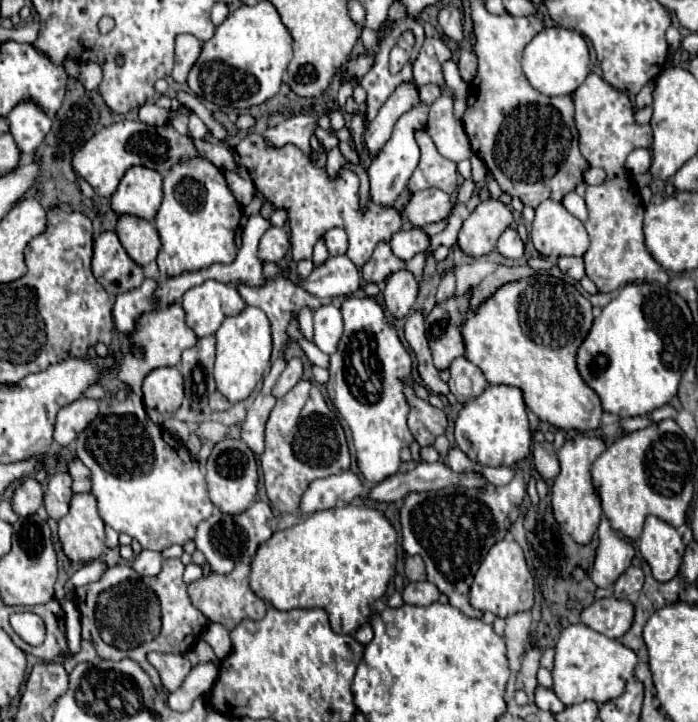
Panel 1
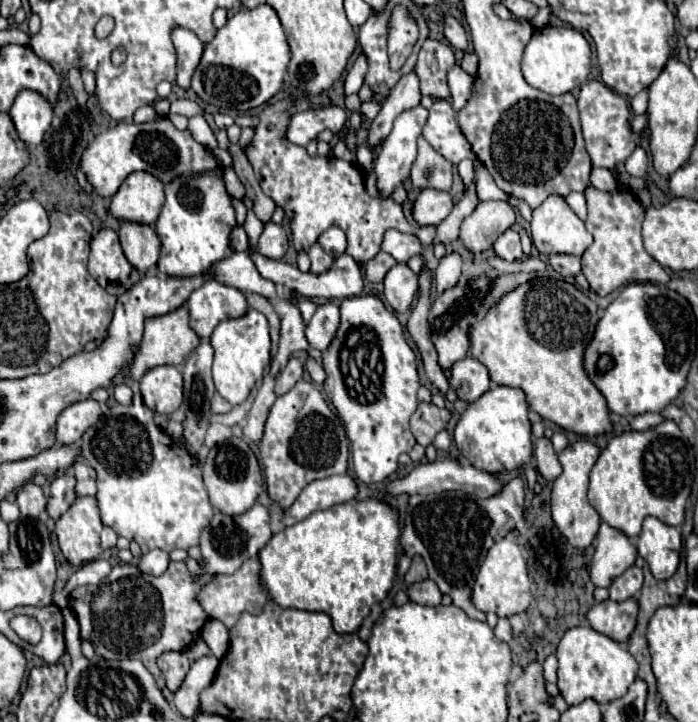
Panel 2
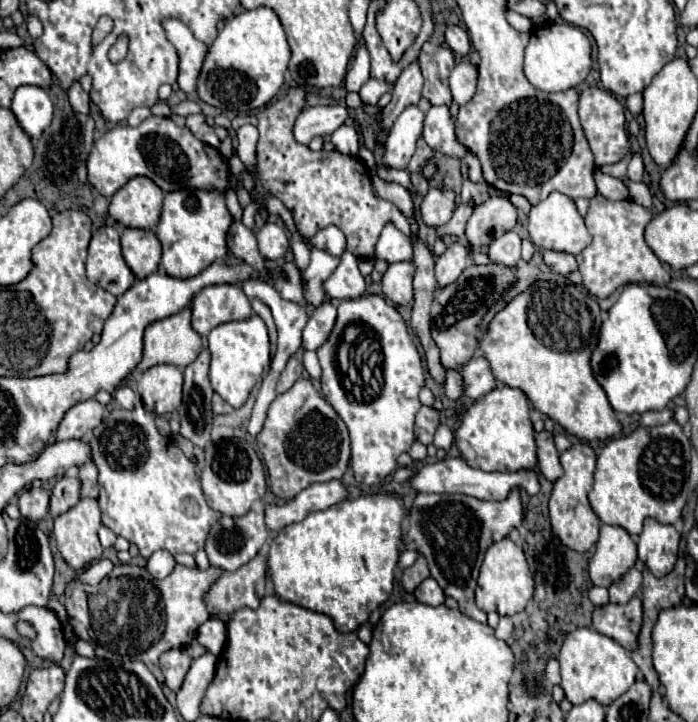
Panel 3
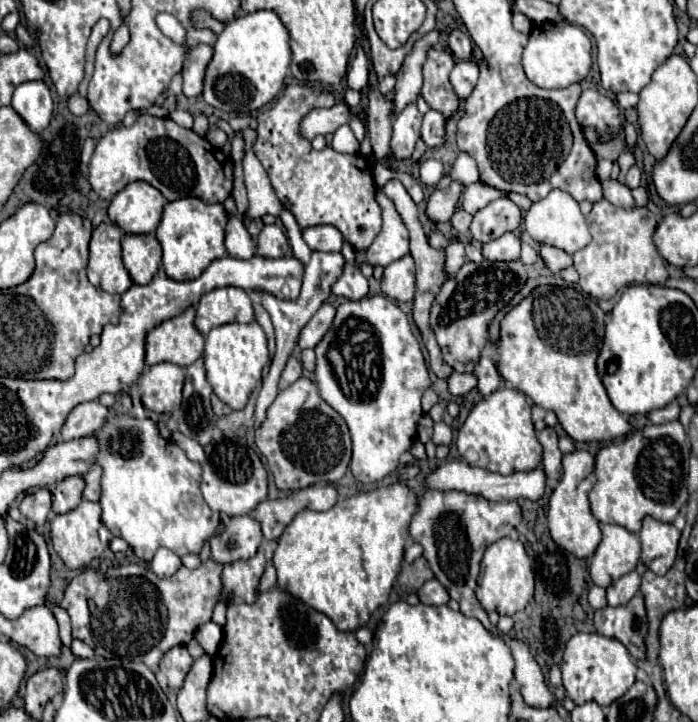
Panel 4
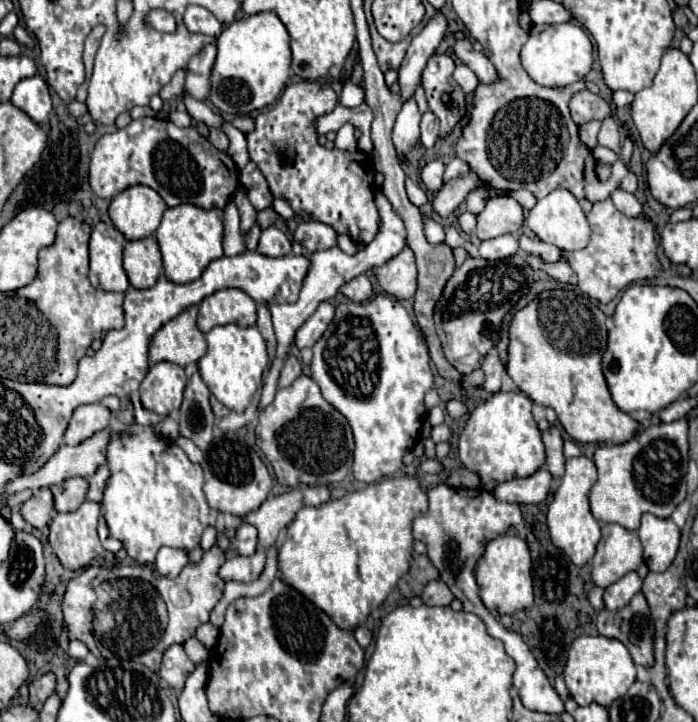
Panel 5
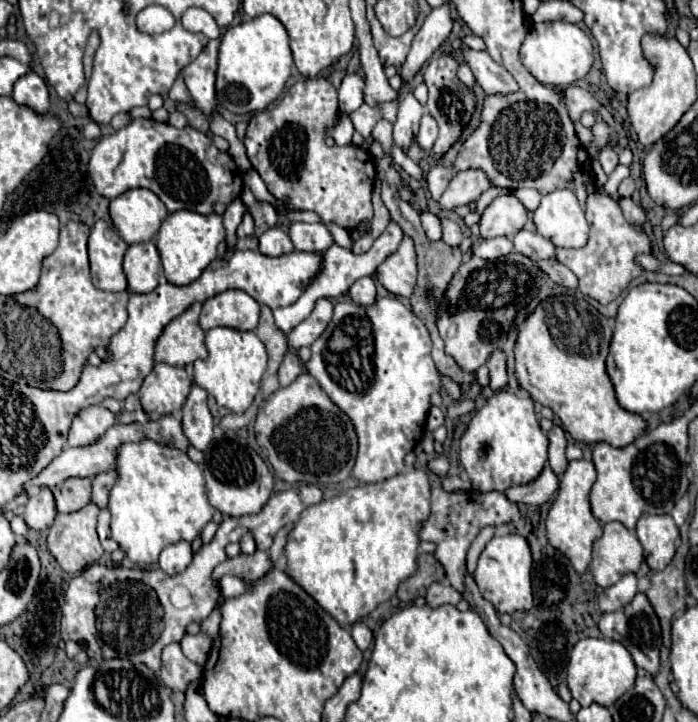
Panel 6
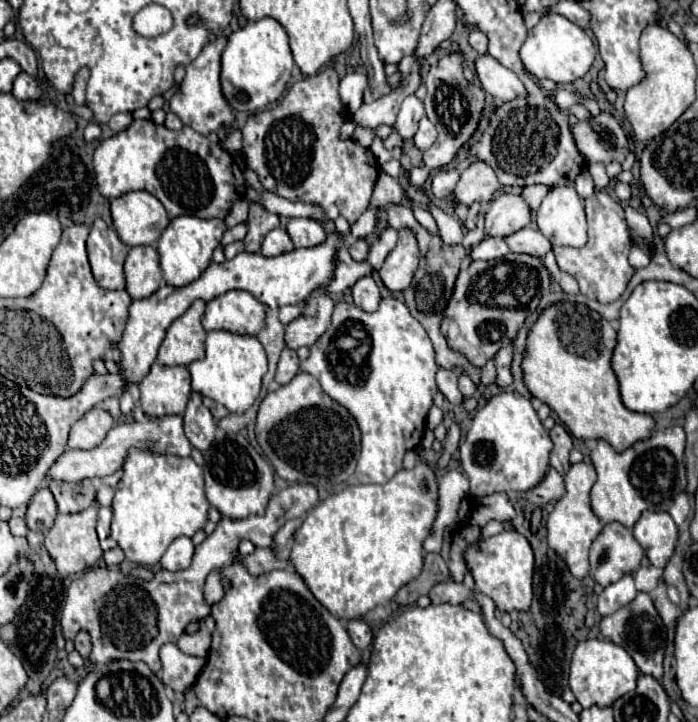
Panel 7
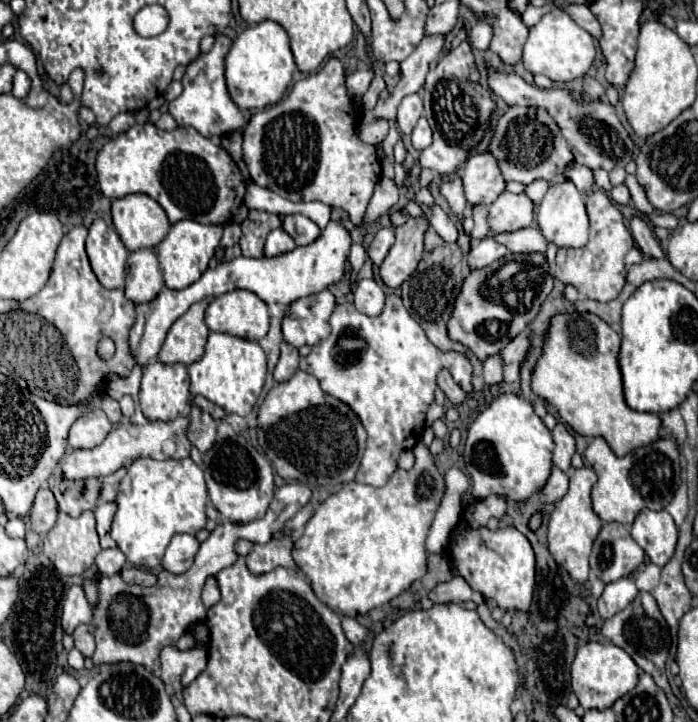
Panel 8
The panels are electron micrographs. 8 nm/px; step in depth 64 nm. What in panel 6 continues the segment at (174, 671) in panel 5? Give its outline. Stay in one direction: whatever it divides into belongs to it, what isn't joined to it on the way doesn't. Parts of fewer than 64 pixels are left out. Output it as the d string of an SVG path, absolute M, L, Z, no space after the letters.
M168 644L162 652L162 670L160 678L166 686L170 686L176 692L184 692L186 686L202 676L202 668L194 662L190 662L180 644Z

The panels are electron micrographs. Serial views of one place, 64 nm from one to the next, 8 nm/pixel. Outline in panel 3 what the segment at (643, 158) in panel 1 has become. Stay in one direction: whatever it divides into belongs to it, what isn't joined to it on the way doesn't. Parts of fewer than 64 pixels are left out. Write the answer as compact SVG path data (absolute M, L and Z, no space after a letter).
M636 152L628 164L628 178L632 182L640 182L644 176L644 162L642 162L642 154Z

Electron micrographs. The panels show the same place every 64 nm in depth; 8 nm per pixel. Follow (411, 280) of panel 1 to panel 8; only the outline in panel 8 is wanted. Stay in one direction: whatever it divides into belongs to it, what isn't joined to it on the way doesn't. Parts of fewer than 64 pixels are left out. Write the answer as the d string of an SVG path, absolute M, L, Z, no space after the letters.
M410 218L396 228L396 242L380 266L380 276L388 288L400 288L416 270L424 248L422 236L426 228L426 218Z

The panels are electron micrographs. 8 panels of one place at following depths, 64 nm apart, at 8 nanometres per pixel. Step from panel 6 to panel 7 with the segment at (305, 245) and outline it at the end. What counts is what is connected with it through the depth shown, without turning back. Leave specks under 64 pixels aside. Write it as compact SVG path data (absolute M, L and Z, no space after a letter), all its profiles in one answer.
M290 218L286 230L294 242L294 248L314 248L326 240L326 230L322 224L308 218Z

